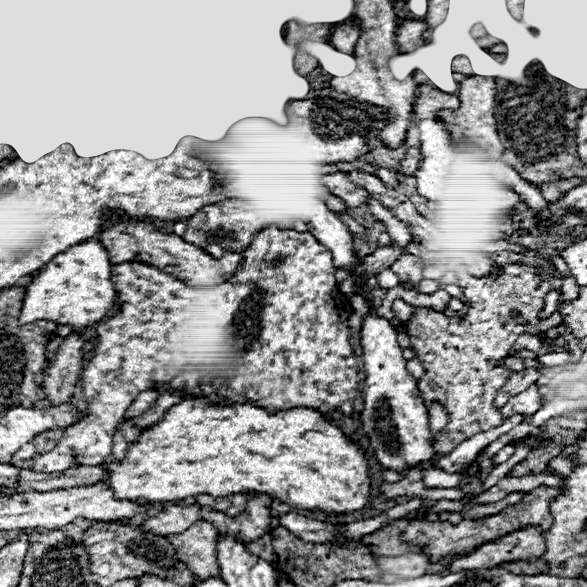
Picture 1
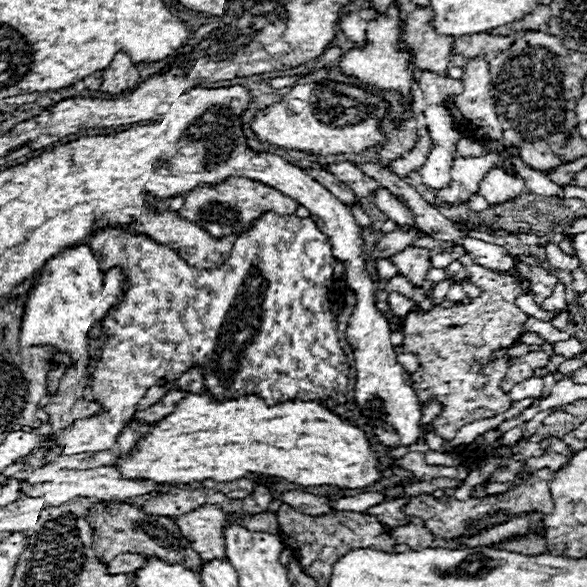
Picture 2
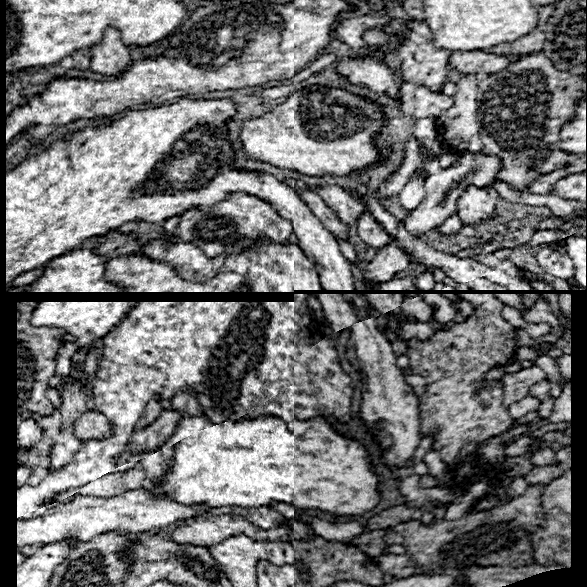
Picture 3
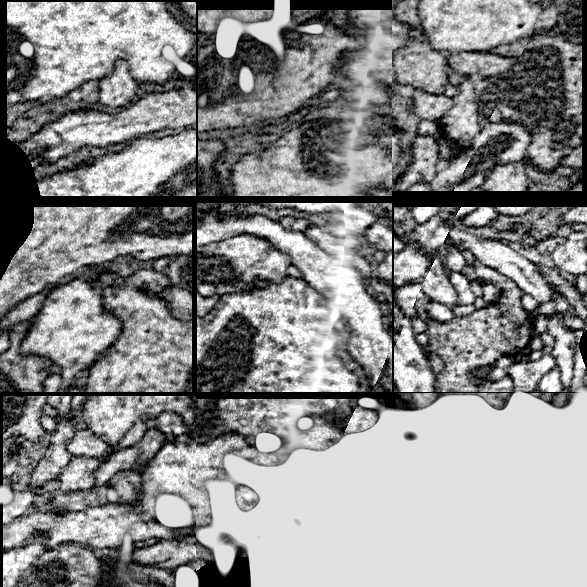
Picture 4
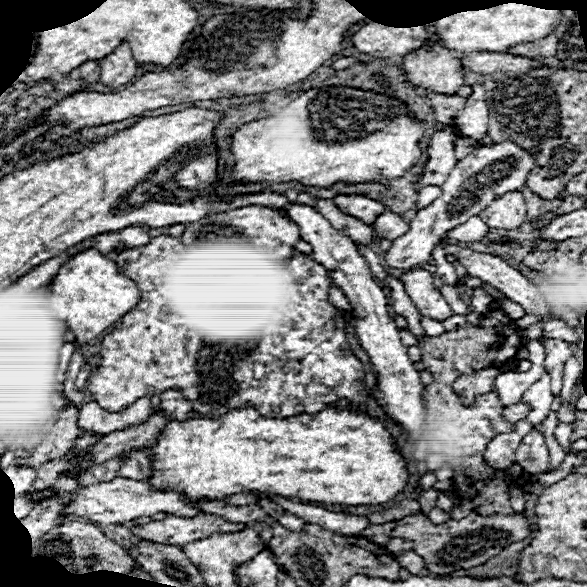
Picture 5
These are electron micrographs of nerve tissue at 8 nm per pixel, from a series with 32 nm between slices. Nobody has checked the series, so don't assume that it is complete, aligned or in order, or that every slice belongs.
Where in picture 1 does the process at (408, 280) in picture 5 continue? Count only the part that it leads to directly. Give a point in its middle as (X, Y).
(410, 268)

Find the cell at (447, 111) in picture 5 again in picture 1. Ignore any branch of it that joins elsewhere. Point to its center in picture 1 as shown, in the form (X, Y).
(430, 101)

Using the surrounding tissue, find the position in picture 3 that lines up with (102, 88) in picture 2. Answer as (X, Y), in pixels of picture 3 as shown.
(92, 65)

